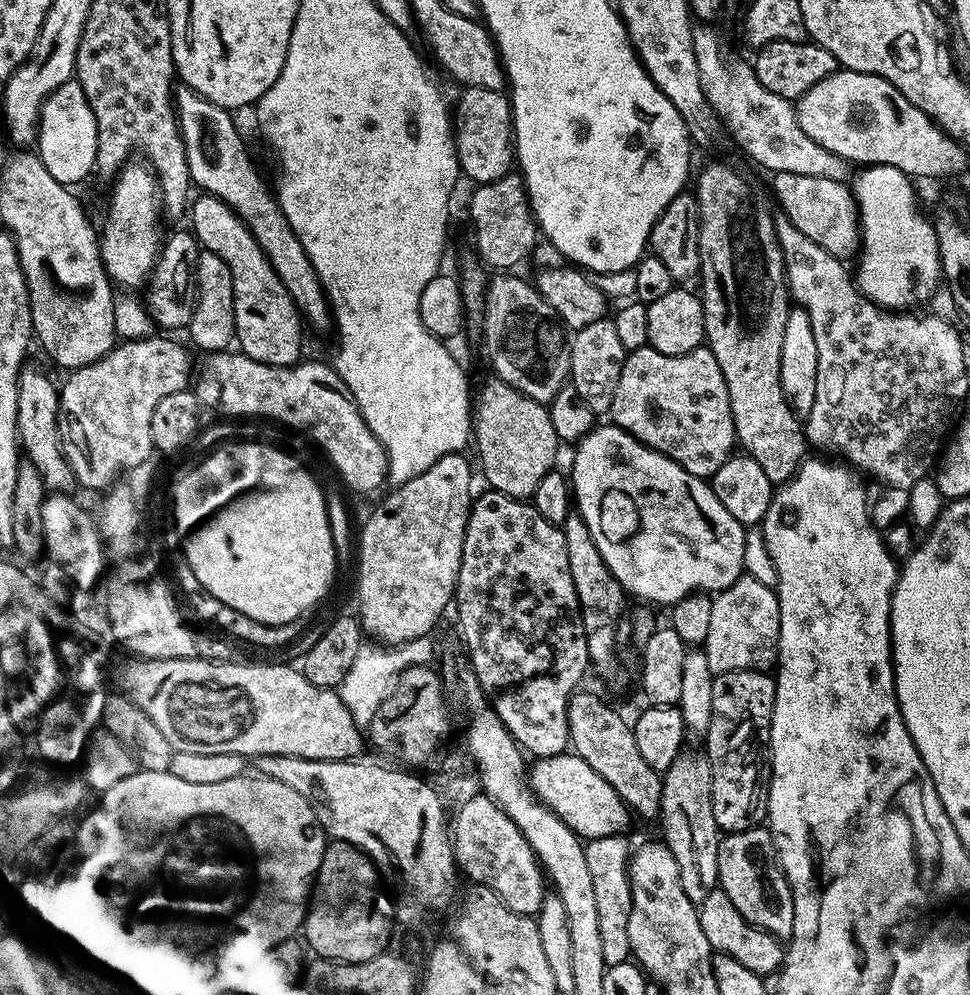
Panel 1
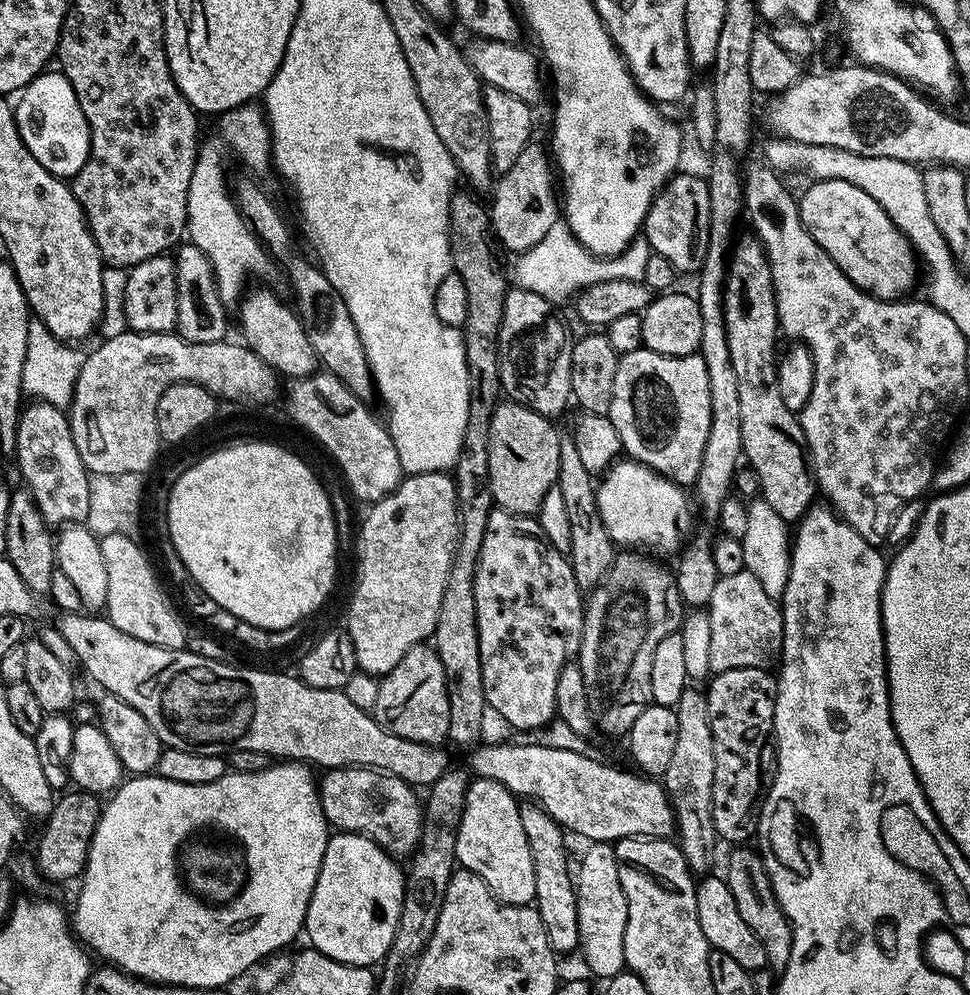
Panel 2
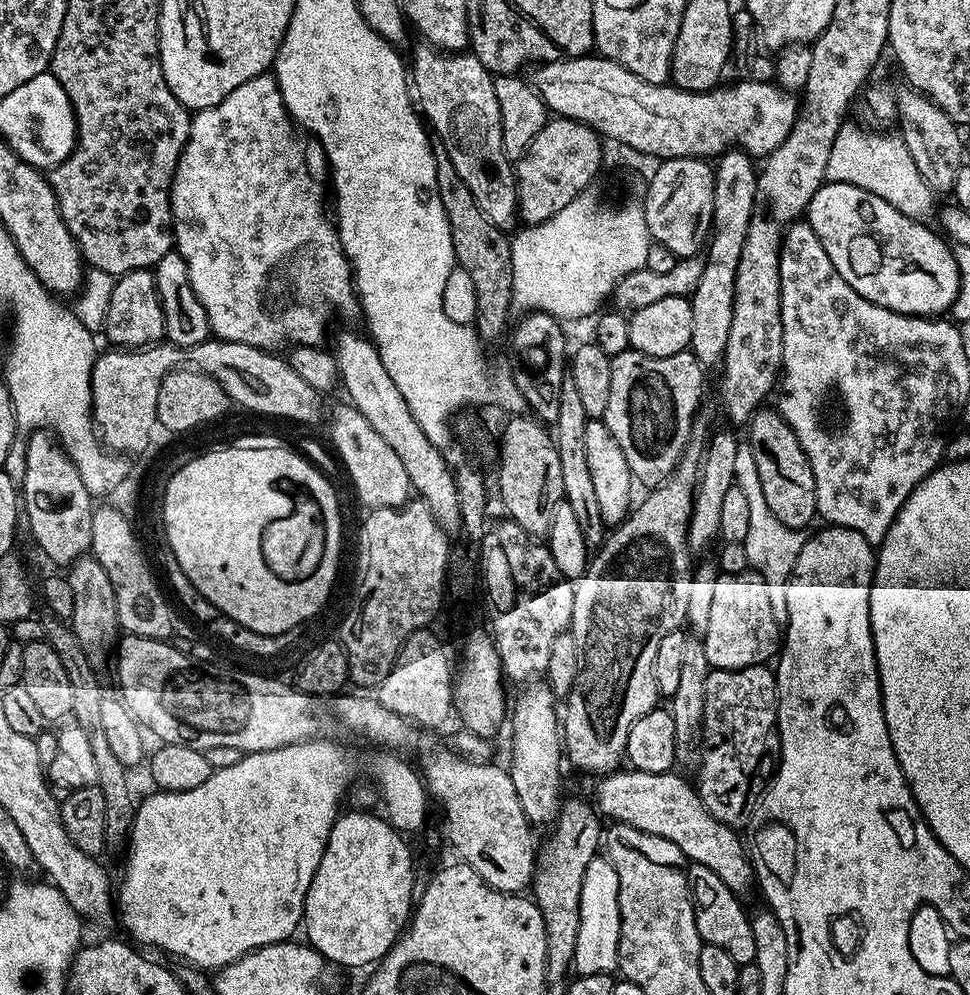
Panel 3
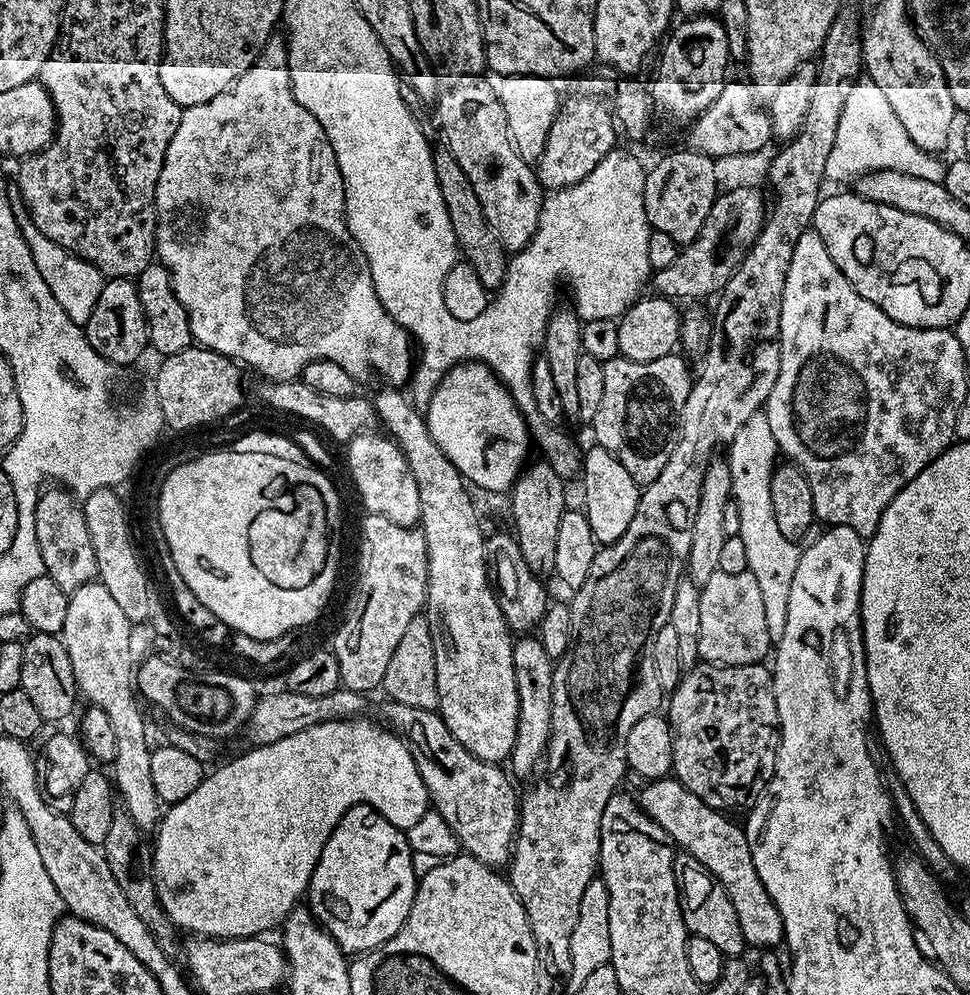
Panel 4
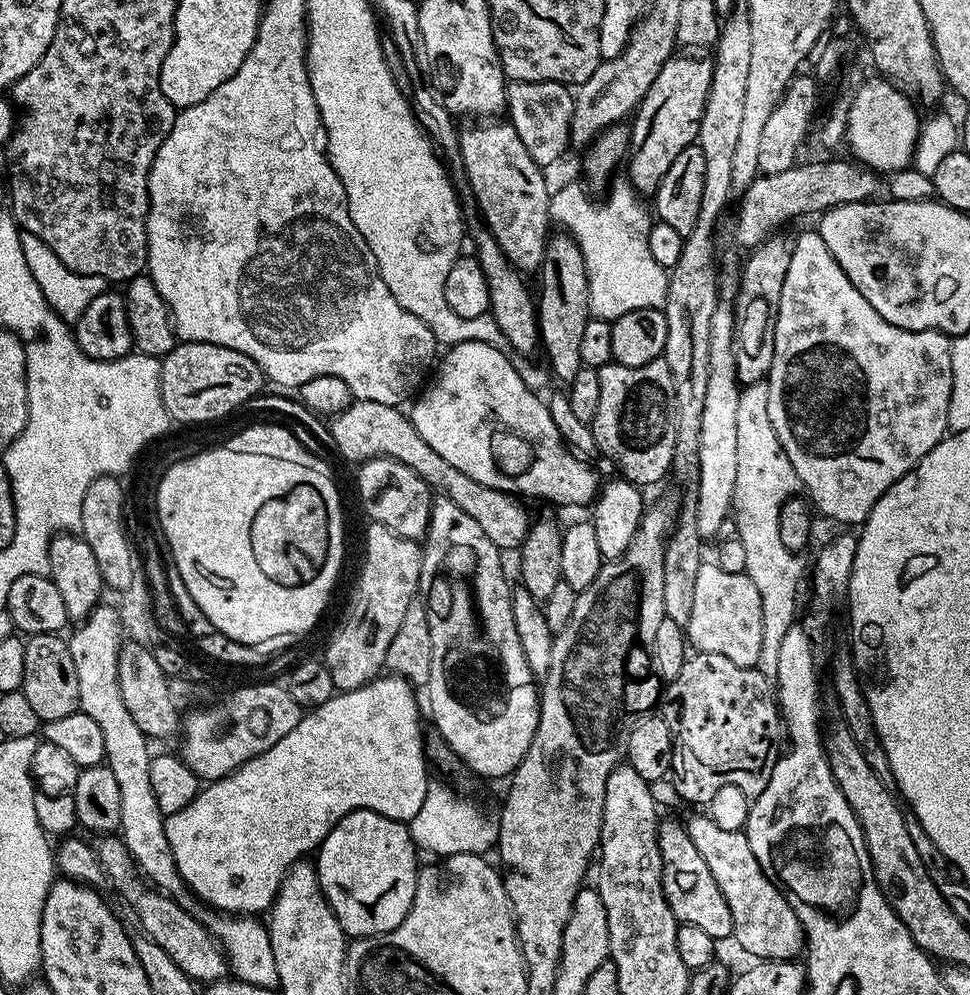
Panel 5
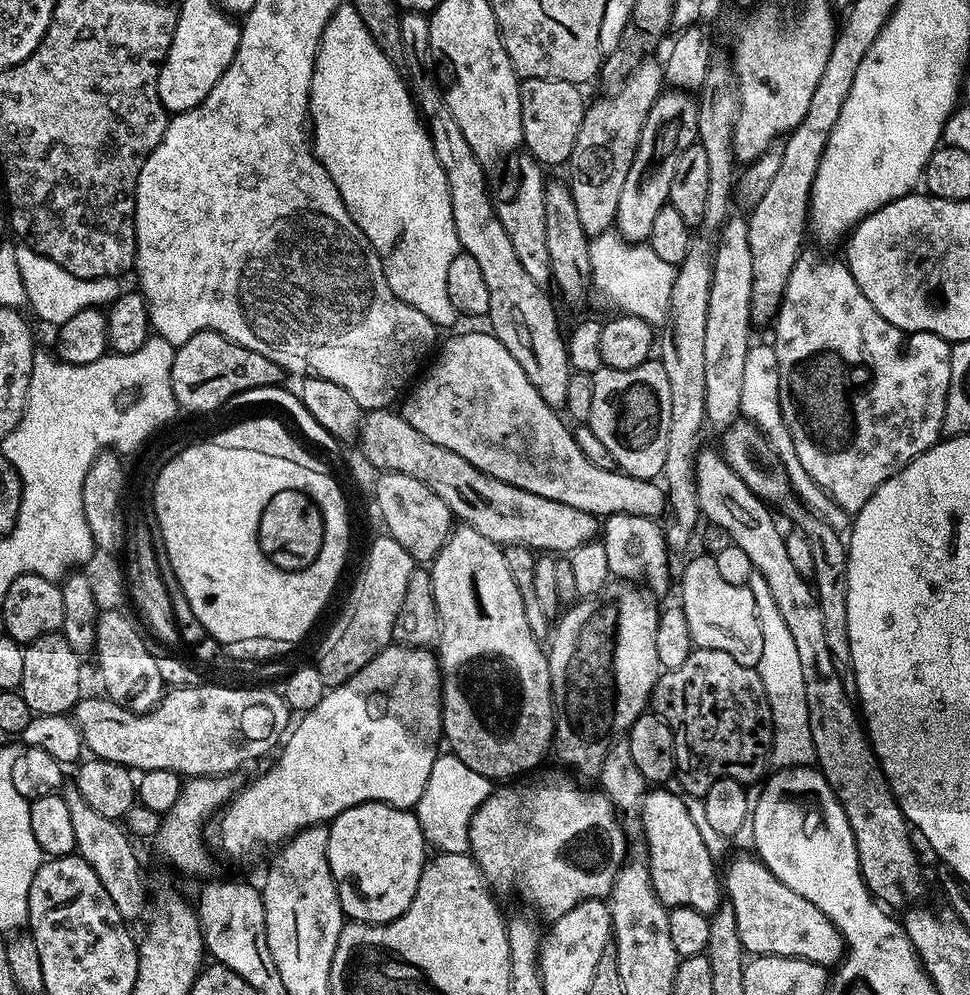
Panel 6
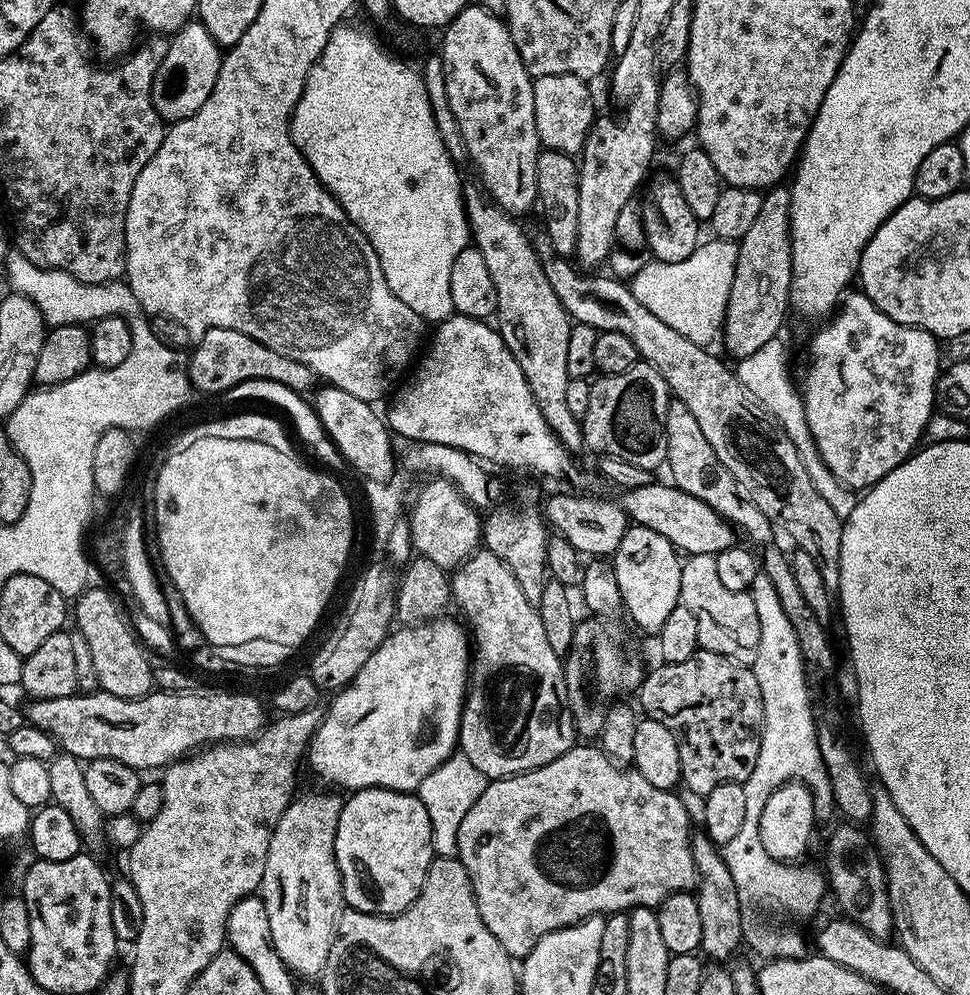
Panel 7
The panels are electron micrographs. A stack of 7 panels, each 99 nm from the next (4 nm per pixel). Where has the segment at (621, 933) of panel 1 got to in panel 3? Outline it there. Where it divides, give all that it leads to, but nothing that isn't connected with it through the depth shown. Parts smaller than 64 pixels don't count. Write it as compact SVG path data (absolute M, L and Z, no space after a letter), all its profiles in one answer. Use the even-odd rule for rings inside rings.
M597 854L582 877L582 898L578 906L578 942L574 946L572 967L576 976L612 974L618 969L618 942L622 918L618 910L618 870L607 855Z

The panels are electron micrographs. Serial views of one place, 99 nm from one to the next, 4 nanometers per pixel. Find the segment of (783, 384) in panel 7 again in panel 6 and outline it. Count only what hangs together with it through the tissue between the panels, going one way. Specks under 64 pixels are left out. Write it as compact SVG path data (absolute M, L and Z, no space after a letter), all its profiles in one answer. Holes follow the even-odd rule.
M771 343L756 344L749 347L746 354L746 367L742 373L742 398L740 399L741 413L751 423L759 428L763 436L770 438L773 452L776 453L780 465L786 470L786 480L790 485L791 491L796 492L804 500L825 499L823 490L802 470L802 462L798 462L798 454L794 450L794 442L788 433L786 422L782 418L780 409L780 395L778 394L778 358L776 357L775 347Z

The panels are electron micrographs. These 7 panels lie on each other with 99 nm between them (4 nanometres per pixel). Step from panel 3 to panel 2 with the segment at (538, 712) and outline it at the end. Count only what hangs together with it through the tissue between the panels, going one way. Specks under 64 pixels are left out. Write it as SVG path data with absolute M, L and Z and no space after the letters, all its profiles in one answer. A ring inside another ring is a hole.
M535 802L520 804L522 830L526 833L526 843L530 846L530 858L534 862L534 907L538 918L542 918L542 926L546 930L546 938L553 952L563 954L580 947L580 931L578 930L578 902L576 901L576 885L574 872L568 869L568 848L564 845L565 829L545 808Z

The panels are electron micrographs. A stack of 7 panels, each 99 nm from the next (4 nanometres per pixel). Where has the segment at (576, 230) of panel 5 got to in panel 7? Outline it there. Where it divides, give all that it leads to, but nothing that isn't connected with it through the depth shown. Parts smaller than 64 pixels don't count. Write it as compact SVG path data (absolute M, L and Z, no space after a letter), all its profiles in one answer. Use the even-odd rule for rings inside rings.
M712 238L709 241L709 244L708 241L701 243L694 254L682 262L653 259L630 281L634 298L638 298L650 314L662 318L666 326L674 326L674 330L703 348L708 348L711 340L721 335L740 249L734 240Z

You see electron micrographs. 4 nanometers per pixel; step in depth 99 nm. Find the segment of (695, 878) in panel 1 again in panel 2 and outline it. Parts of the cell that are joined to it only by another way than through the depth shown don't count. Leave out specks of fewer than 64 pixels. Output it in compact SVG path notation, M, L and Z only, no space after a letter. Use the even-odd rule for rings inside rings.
M695 687L684 689L682 698L674 706L678 714L678 739L670 766L666 766L662 777L672 813L676 816L675 835L688 869L694 874L704 874L712 864L718 837L712 817L712 795L714 794L714 738L710 726L708 698L703 691L695 692Z

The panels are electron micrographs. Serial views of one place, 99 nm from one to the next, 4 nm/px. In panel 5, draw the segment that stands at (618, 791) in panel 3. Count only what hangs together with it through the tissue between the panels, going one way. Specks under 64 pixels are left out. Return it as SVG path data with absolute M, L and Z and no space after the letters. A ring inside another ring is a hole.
M708 814L690 817L686 827L698 854L702 854L706 866L710 866L710 874L714 874L714 882L718 882L726 906L730 906L730 918L734 918L732 936L737 946L757 961L795 961L799 957L796 955L799 952L801 955L806 948L804 928L780 891L780 885L762 870L758 858L754 858L747 831L722 830Z

